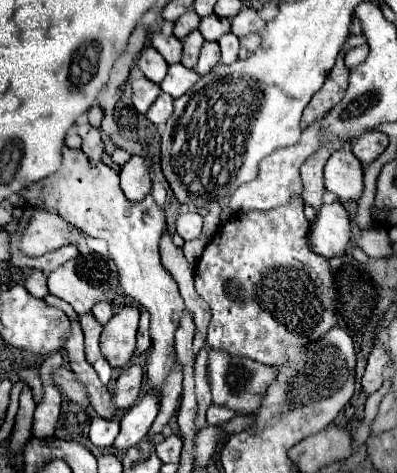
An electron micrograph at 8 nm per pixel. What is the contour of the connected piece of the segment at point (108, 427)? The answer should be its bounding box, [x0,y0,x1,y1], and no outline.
[88,409,120,449]

